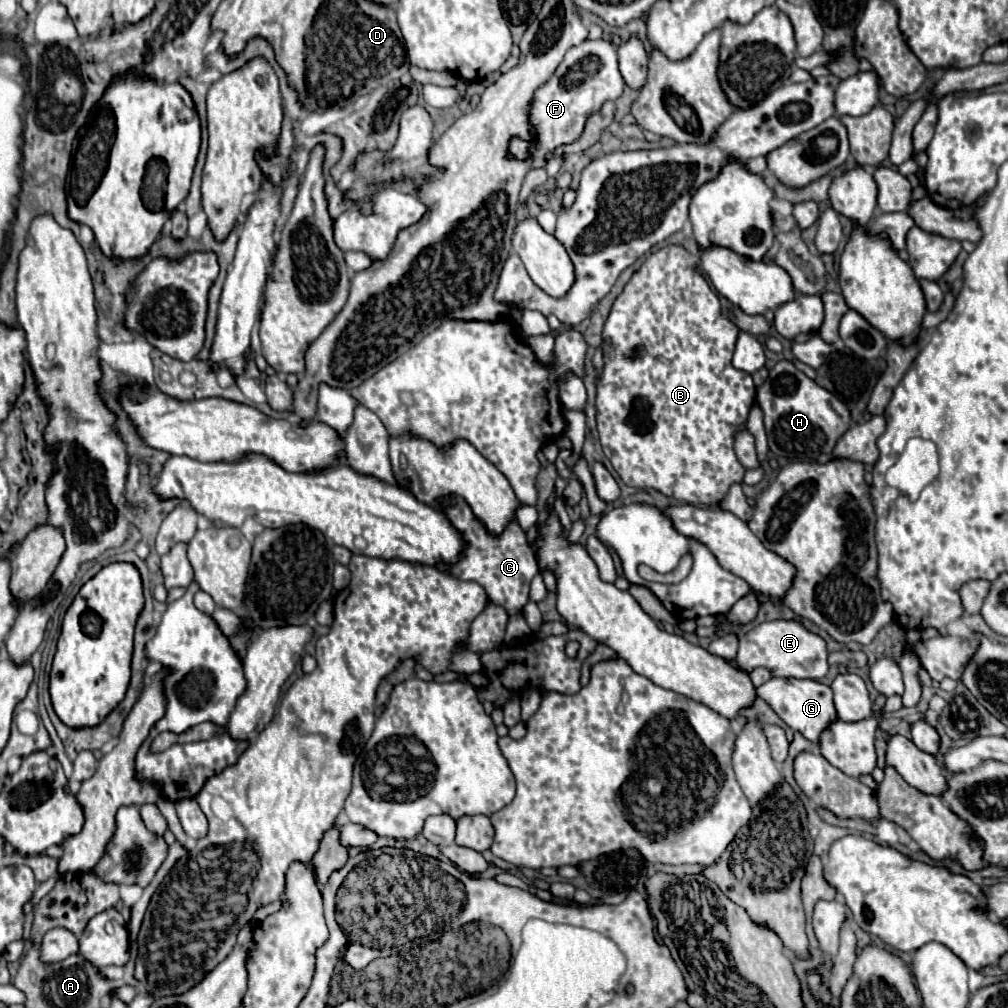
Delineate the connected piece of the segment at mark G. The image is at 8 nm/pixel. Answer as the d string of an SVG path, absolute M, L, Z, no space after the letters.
M771 677L771 681L765 681L763 685L755 687L755 693L765 699L771 709L793 729L799 731L805 739L819 743L819 735L823 729L831 725L831 721L837 719L835 705L833 705L833 691L829 685L823 685L819 681L811 679L795 679L795 677Z

